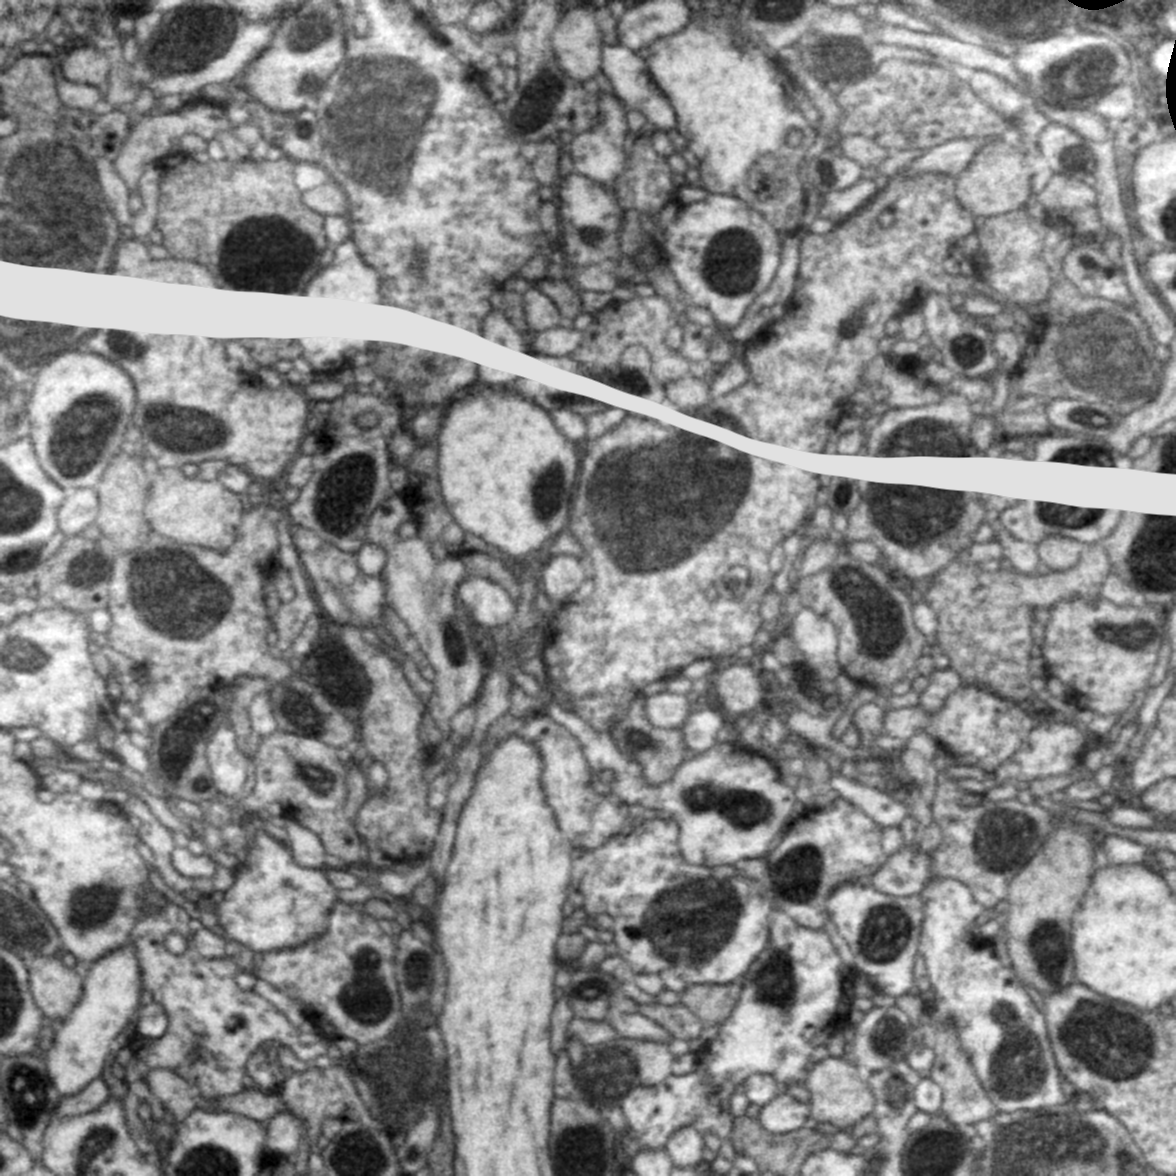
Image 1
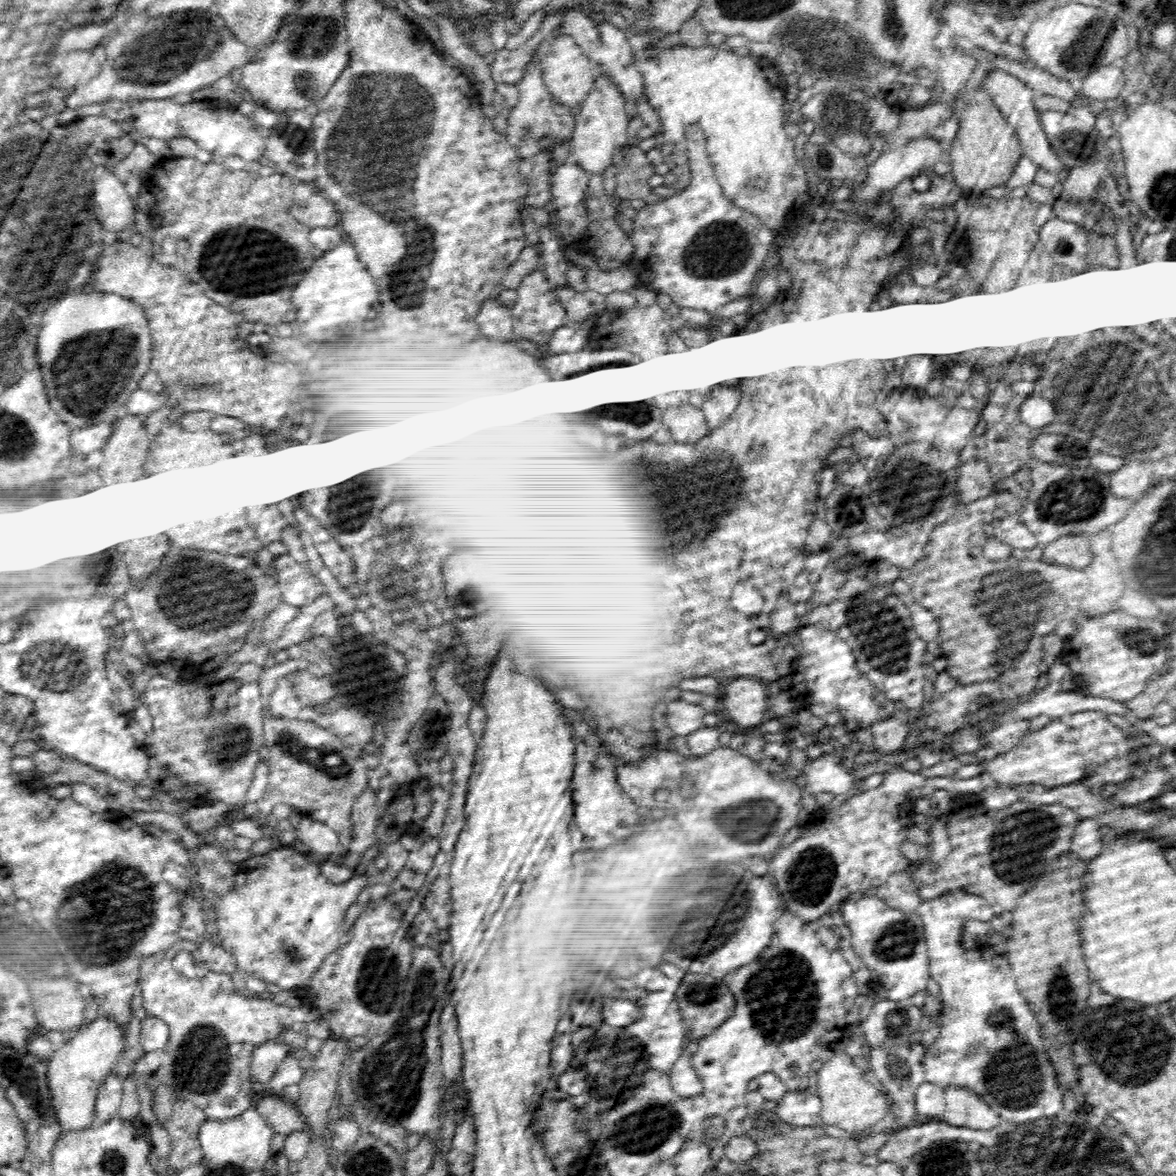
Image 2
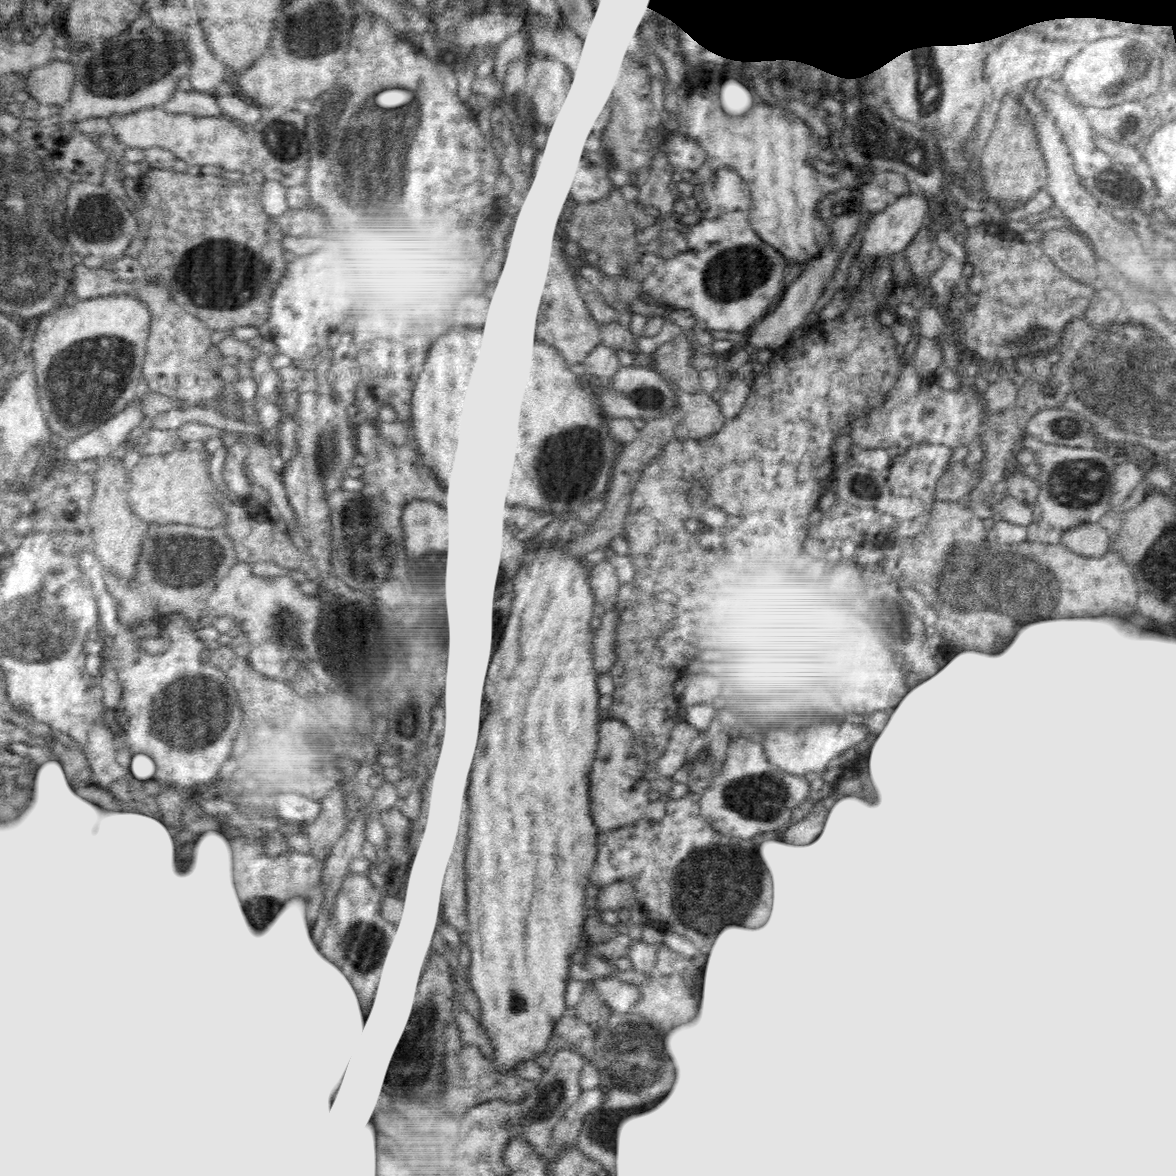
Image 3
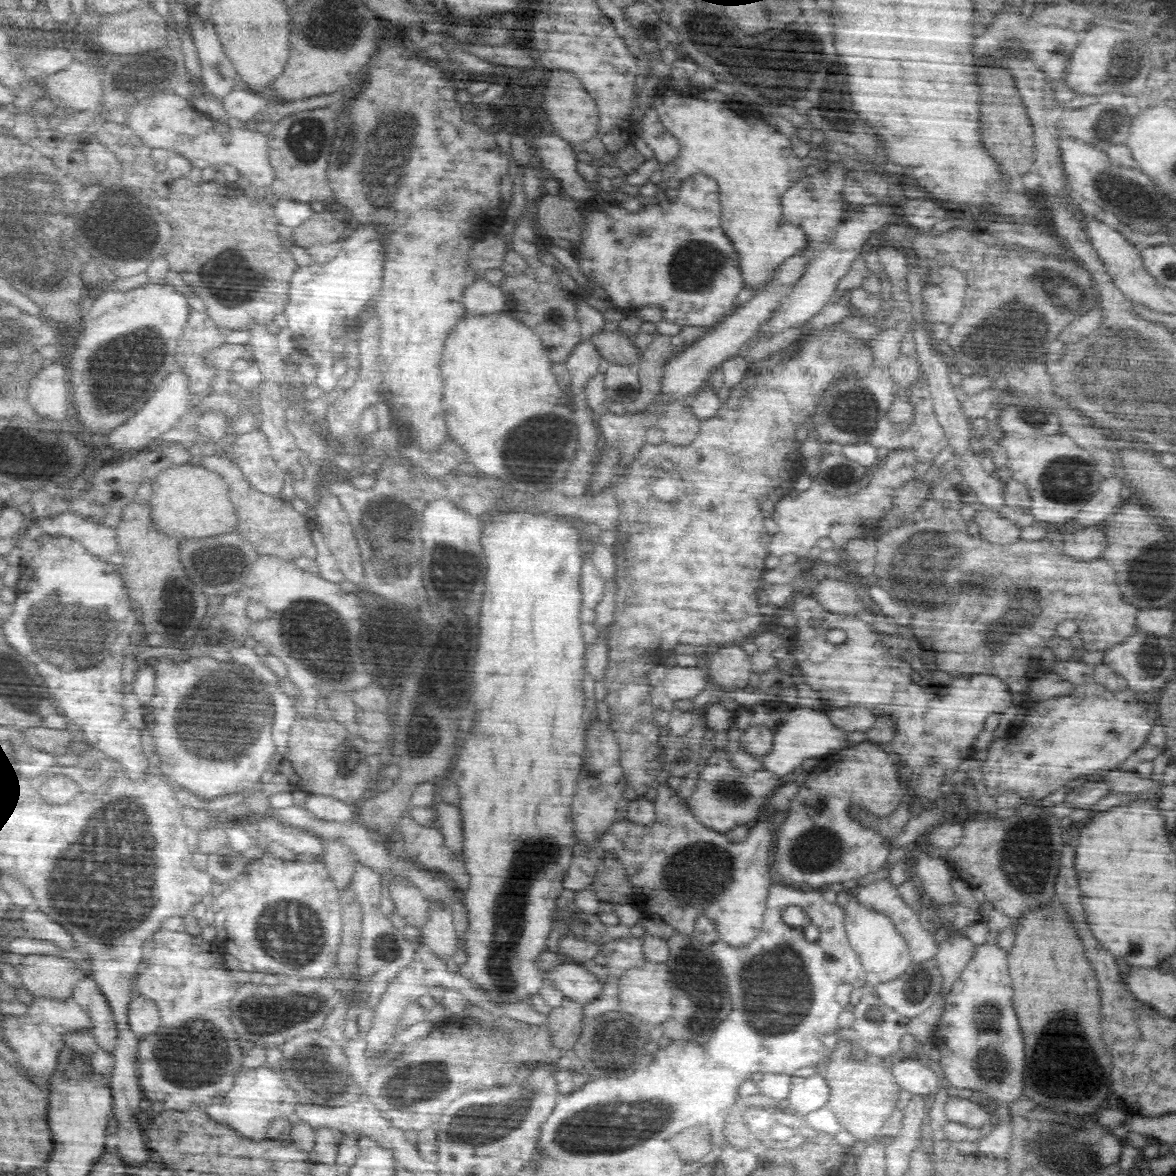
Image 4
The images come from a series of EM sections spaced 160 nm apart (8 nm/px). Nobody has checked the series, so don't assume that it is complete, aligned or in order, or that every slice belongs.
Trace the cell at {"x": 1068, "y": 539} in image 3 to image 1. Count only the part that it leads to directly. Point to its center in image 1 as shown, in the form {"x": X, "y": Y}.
{"x": 1058, "y": 554}

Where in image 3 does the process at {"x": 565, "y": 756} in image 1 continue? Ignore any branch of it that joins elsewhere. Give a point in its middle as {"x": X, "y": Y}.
{"x": 619, "y": 792}

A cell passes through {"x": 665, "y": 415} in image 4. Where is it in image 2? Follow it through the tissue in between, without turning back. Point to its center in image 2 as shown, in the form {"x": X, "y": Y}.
{"x": 687, "y": 425}

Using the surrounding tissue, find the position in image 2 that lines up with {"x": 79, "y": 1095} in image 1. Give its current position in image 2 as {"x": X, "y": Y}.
{"x": 84, "y": 1109}

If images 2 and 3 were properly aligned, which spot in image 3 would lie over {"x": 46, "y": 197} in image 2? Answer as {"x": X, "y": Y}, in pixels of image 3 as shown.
{"x": 27, "y": 212}

